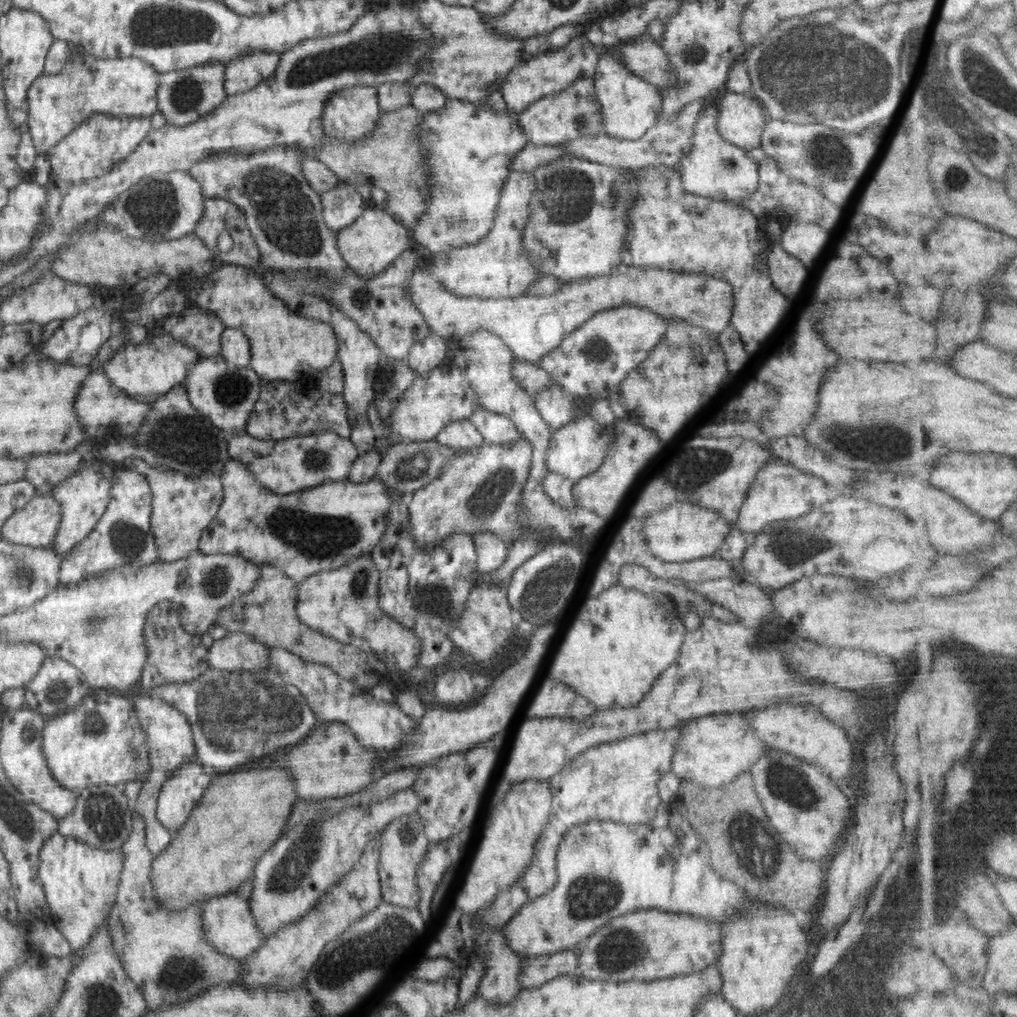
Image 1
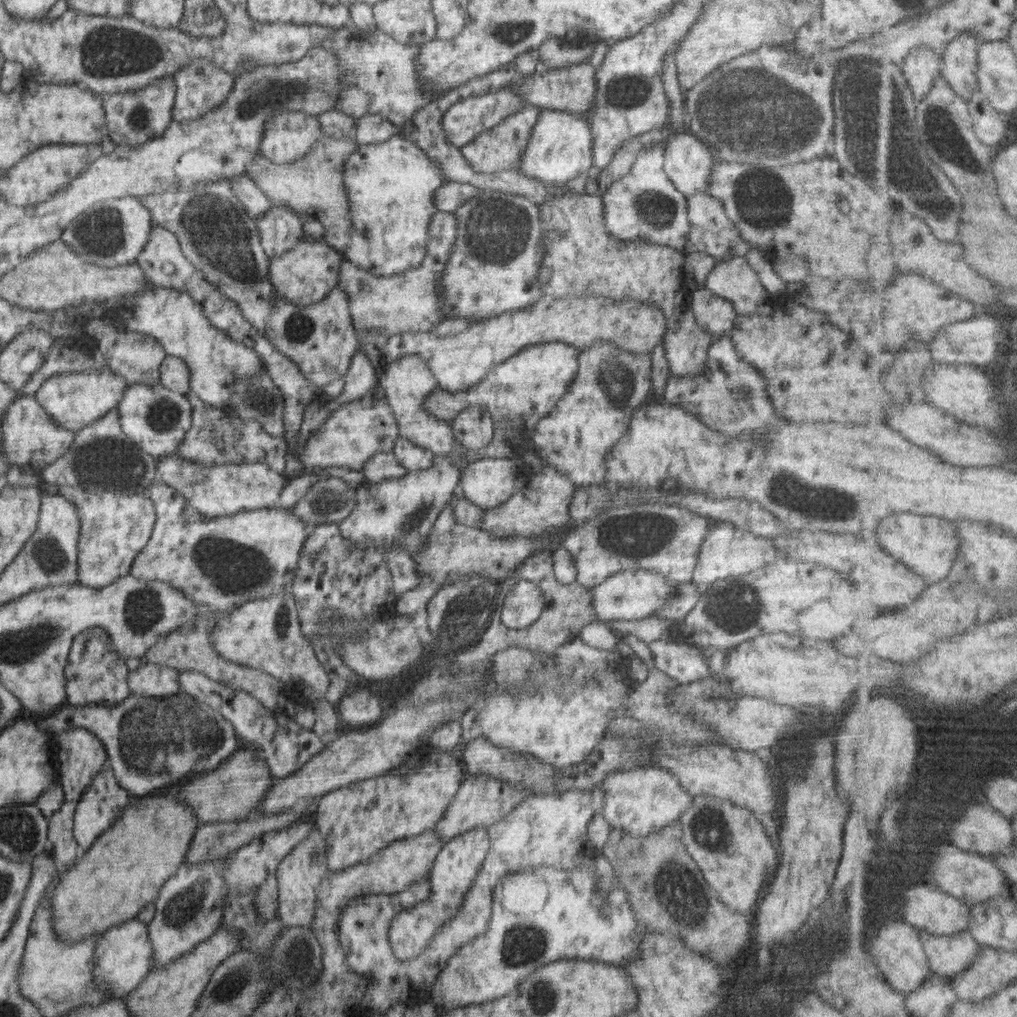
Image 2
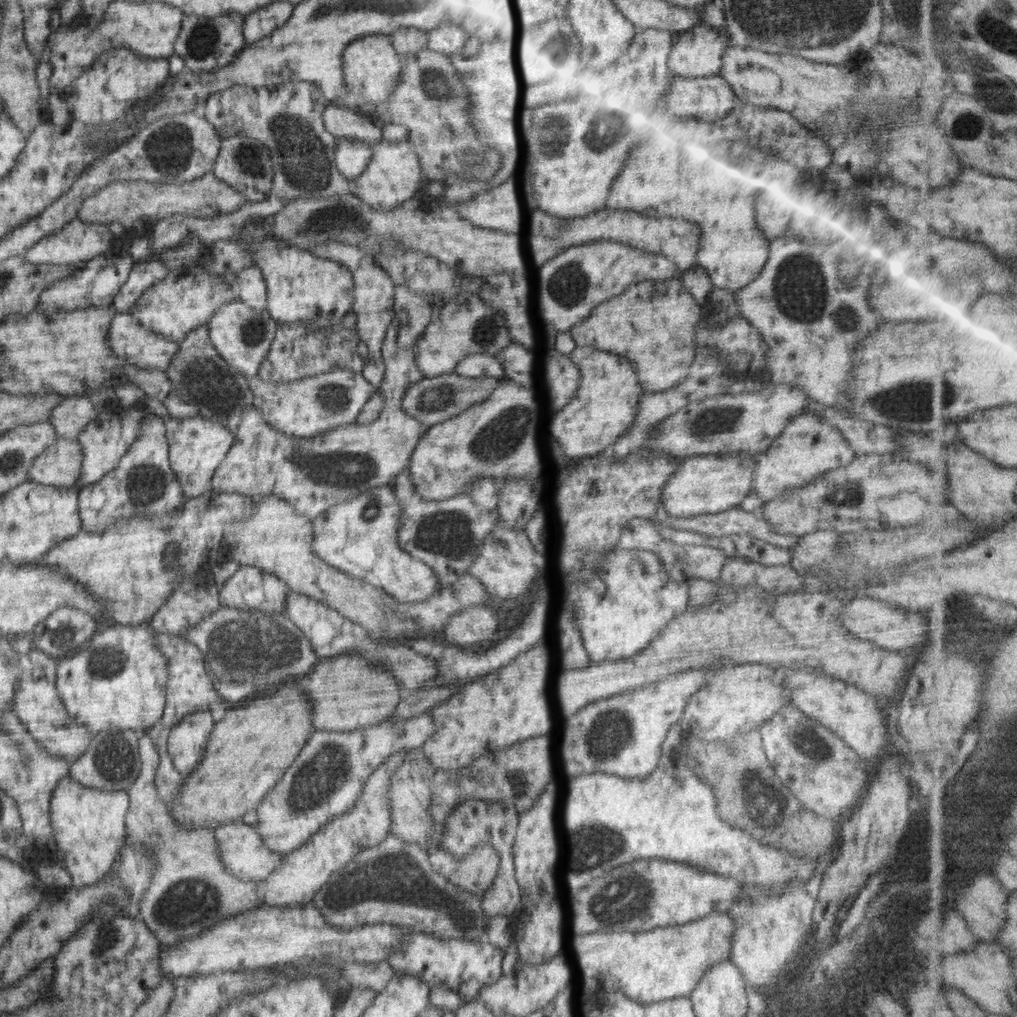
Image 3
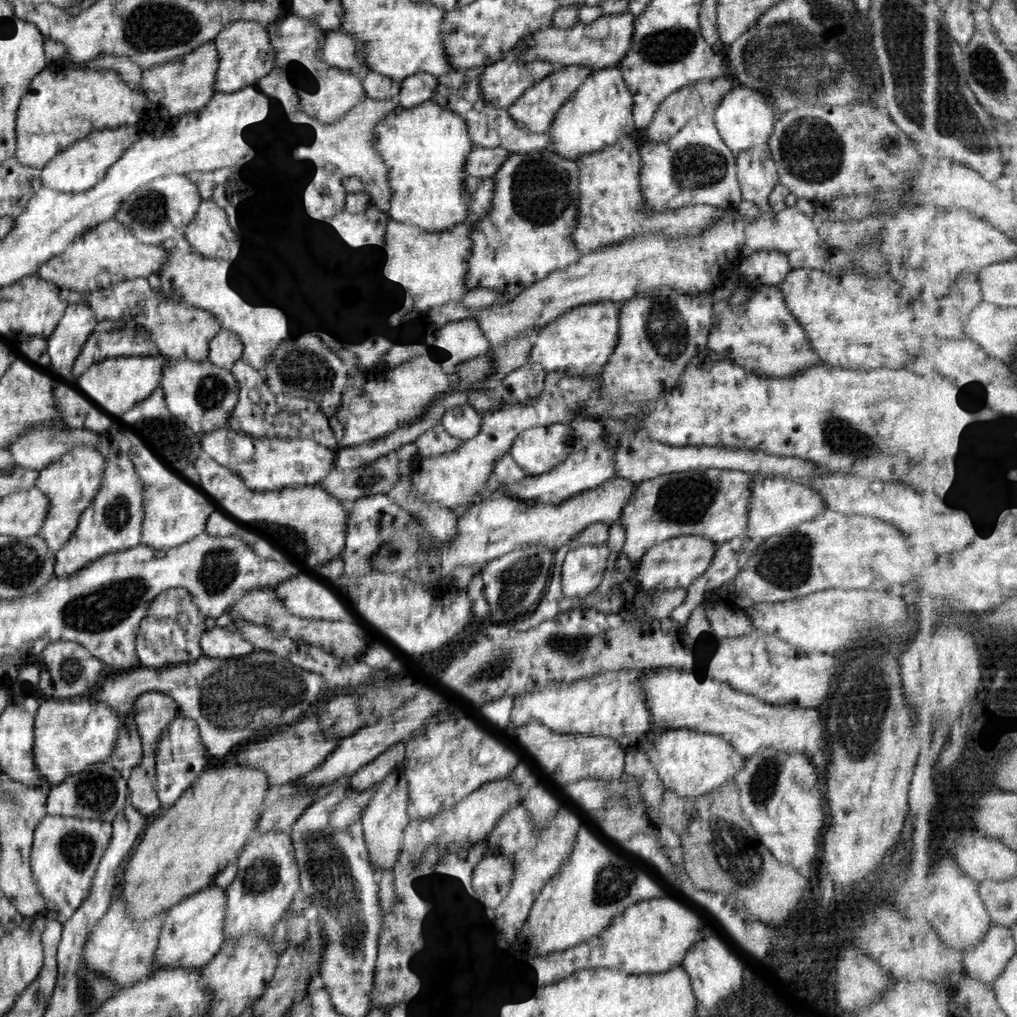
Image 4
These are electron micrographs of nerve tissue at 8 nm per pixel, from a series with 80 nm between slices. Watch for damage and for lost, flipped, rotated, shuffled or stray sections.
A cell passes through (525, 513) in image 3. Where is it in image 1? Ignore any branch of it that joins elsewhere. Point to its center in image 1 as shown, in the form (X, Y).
(491, 550)

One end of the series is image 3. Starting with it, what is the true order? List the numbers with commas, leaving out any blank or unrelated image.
3, 1, 2, 4

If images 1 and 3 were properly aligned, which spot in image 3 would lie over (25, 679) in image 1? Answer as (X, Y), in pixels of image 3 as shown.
(37, 618)

